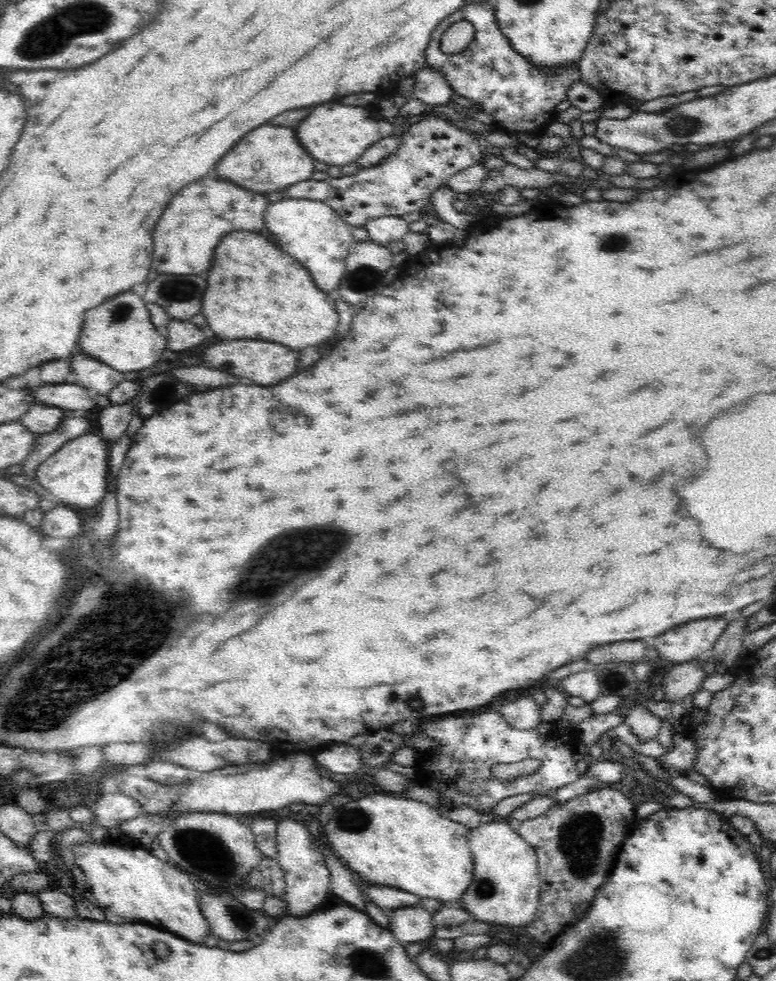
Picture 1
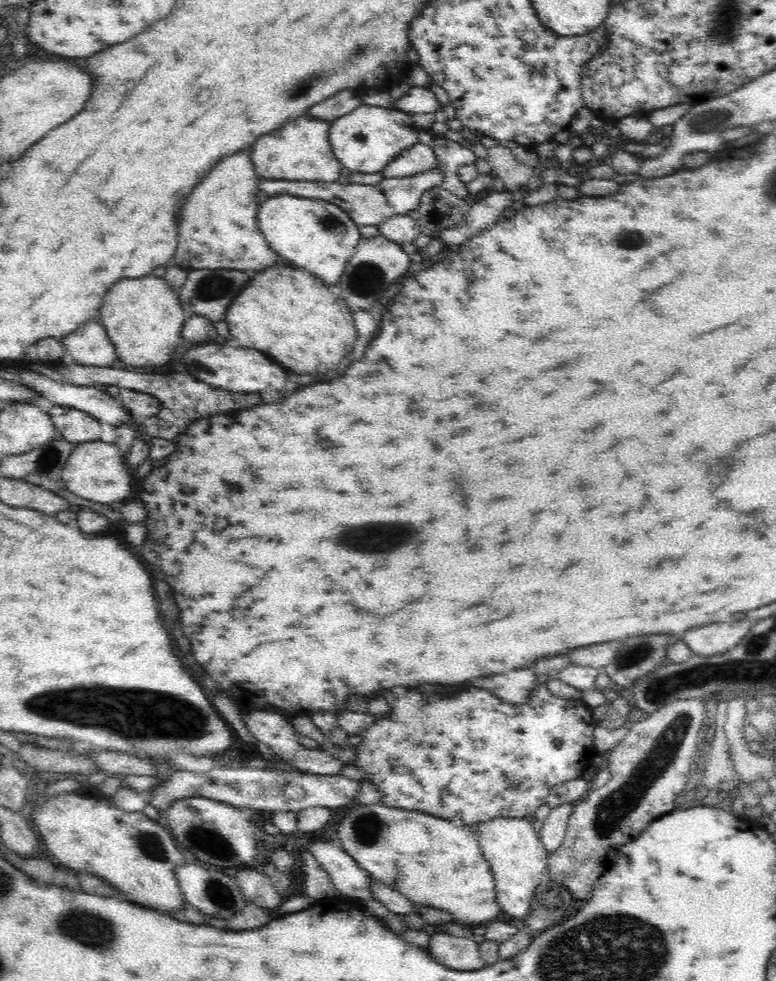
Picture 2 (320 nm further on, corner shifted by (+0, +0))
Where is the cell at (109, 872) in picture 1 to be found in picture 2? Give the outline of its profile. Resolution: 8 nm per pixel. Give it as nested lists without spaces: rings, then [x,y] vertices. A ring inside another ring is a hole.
[[[76,791],[61,793],[52,796],[51,798],[48,798],[48,796],[41,796],[41,800],[37,801],[32,808],[32,818],[38,829],[38,833],[46,844],[46,852],[47,854],[54,856],[54,859],[59,866],[66,866],[66,868],[72,868],[72,870],[76,870],[76,872],[86,872],[104,879],[107,883],[110,883],[112,887],[116,887],[118,891],[122,891],[124,896],[128,896],[128,898],[124,898],[124,900],[132,901],[132,903],[138,903],[148,908],[154,908],[154,910],[162,910],[162,912],[170,912],[170,914],[176,912],[178,908],[188,909],[187,903],[185,902],[185,896],[182,894],[178,879],[175,875],[175,868],[179,864],[184,863],[182,847],[177,844],[176,839],[173,838],[171,831],[166,827],[163,819],[157,821],[152,820],[143,811],[127,812],[122,810],[122,808],[116,807],[116,805],[112,803],[112,799],[106,797],[100,798],[96,794],[76,793]]]

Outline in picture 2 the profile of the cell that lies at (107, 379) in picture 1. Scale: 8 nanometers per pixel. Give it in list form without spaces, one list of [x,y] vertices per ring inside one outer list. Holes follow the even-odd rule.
[[[90,319],[77,331],[61,338],[66,352],[86,366],[110,367],[118,364],[116,348],[99,319]]]

